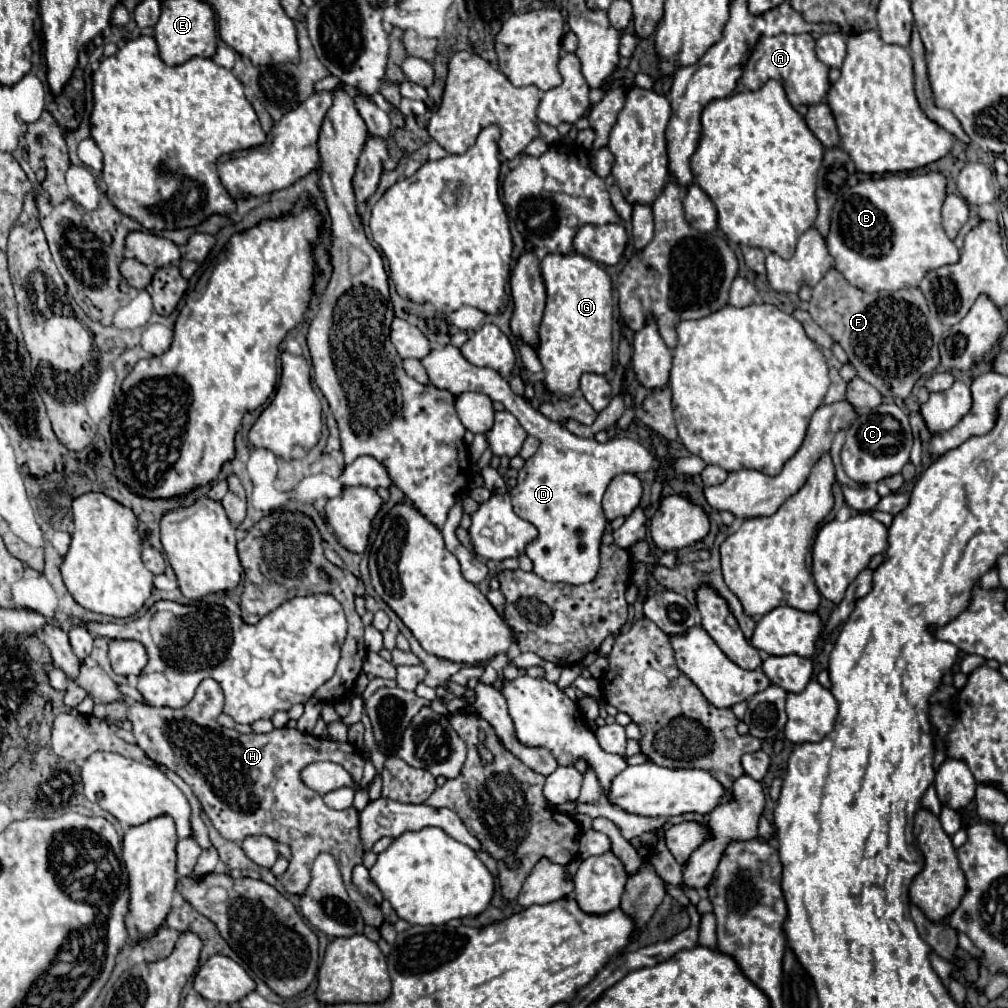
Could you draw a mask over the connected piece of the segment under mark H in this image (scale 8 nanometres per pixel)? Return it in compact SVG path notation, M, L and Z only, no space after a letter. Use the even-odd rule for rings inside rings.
M204 680L198 686L192 702L188 702L186 706L182 706L182 708L168 708L168 706L154 708L154 706L148 706L142 702L132 702L128 708L128 720L132 722L132 734L136 736L136 744L152 760L170 768L174 774L178 774L194 790L204 812L208 814L208 818L212 820L216 830L226 840L240 842L246 836L266 834L268 838L272 838L276 842L284 842L292 848L290 866L278 878L282 882L282 886L286 888L286 892L302 894L310 882L312 862L316 860L316 856L320 852L330 852L336 858L336 864L342 872L346 892L356 902L364 922L374 926L374 928L380 928L380 924L384 920L382 910L374 904L368 904L350 880L352 868L362 862L362 854L364 854L364 846L362 846L360 832L358 832L358 810L354 806L346 808L346 810L328 808L322 802L322 796L318 792L312 792L300 780L300 768L304 768L312 762L318 762L318 760L330 760L334 764L340 764L356 782L362 778L362 768L364 768L364 758L360 756L360 752L350 742L334 742L330 738L318 738L314 734L302 734L296 728L278 728L278 730L272 730L268 734L254 734L254 732L240 734L236 730L228 730L228 728L218 724L218 716L222 712L222 706L224 706L224 696L220 692L220 686L214 680Z

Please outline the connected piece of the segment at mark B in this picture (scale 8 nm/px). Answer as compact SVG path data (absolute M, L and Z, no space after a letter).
M940 172L884 174L860 180L832 208L826 244L836 260L836 270L848 284L864 292L916 288L924 272L960 258L948 240L940 210L946 198L946 178Z

